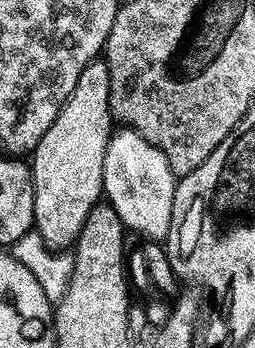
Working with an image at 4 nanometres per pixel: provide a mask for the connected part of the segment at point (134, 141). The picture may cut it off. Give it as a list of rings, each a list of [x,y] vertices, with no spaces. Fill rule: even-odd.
[[[122,128],[119,131],[119,134],[118,131],[111,133],[110,143],[104,156],[102,192],[105,201],[114,209],[116,216],[120,216],[123,227],[130,232],[135,230],[139,234],[137,236],[139,239],[164,240],[170,235],[176,175],[172,172],[164,152],[160,152],[160,148],[148,144],[148,140],[144,140],[144,136],[140,136],[135,130]]]

